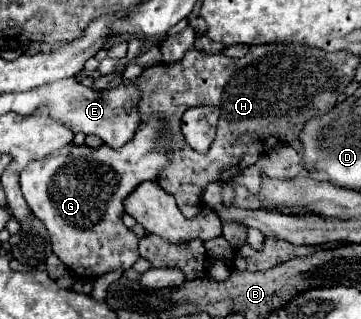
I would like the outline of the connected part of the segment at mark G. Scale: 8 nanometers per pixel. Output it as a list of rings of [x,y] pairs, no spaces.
[[[153,114],[149,122],[141,124],[135,138],[119,150],[109,146],[91,150],[87,146],[69,144],[69,152],[35,160],[21,172],[21,190],[27,206],[33,216],[45,224],[53,254],[57,254],[77,278],[93,280],[113,270],[127,270],[137,262],[139,238],[123,224],[123,200],[141,182],[159,178],[159,172],[171,162],[171,140],[163,136],[167,130],[163,116]]]

